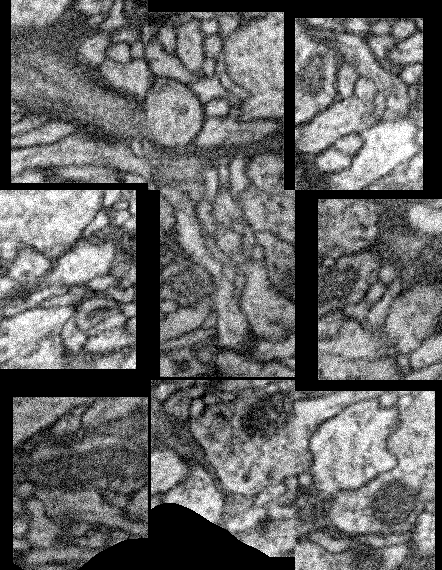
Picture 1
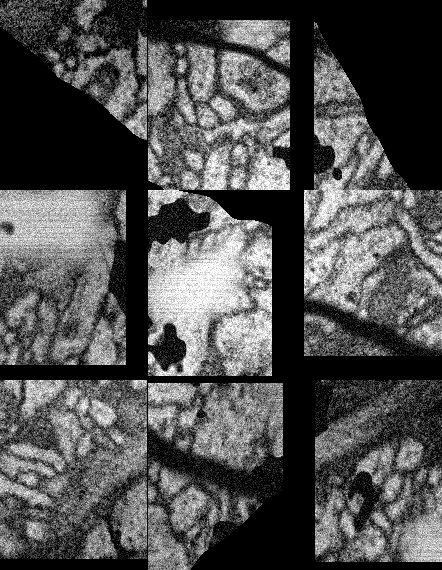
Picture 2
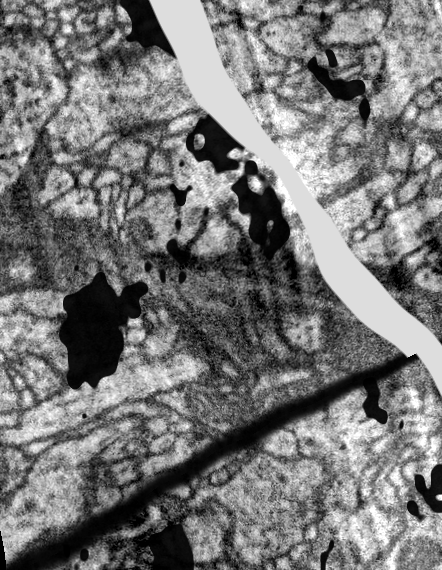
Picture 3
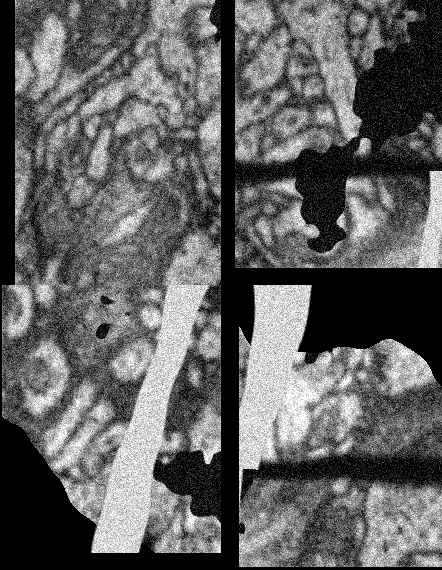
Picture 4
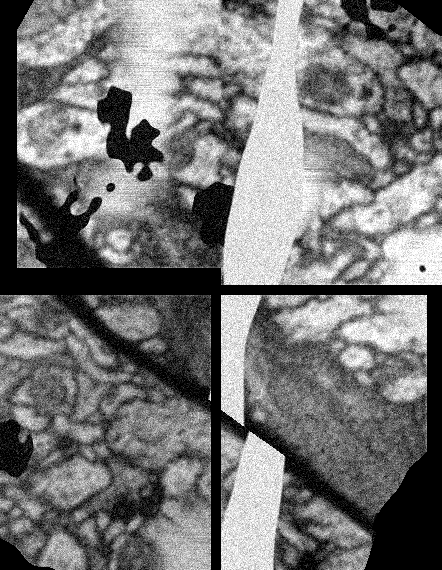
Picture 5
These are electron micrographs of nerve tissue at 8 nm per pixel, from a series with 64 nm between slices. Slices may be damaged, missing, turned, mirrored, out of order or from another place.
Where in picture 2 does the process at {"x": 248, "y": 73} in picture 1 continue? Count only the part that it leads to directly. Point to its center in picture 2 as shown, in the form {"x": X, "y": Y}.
{"x": 258, "y": 67}

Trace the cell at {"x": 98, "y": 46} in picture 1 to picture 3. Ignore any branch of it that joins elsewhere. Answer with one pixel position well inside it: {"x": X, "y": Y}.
{"x": 58, "y": 181}

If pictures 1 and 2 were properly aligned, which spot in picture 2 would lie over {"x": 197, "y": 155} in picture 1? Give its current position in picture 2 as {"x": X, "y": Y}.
{"x": 94, "y": 519}

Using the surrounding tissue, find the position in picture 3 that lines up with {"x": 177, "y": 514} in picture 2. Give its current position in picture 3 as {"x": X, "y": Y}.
{"x": 375, "y": 28}

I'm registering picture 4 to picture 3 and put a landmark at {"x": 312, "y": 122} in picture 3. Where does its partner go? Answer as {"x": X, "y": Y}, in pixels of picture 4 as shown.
{"x": 317, "y": 138}

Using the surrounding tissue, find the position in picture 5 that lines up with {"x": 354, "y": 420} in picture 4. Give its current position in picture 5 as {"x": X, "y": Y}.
{"x": 404, "y": 391}

